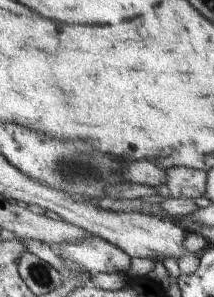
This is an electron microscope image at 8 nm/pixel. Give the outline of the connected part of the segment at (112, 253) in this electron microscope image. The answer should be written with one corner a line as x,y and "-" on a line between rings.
100,237
84,238
74,244
59,244
53,248
62,260
76,262
91,275
116,272
128,278
132,257

